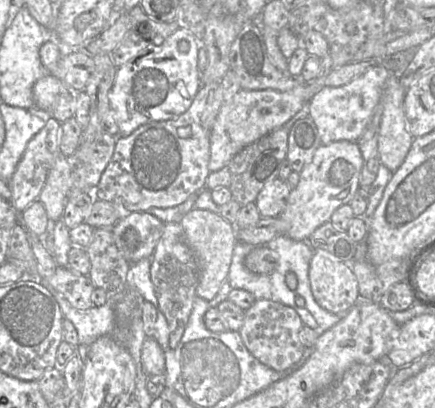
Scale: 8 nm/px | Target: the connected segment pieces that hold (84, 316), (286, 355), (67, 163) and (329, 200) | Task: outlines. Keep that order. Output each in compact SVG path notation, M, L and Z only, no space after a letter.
M51 289L64 317L75 327L80 344L91 345L99 337L113 335L116 329L115 304L122 291L107 293L107 301L102 306L91 306L85 310L74 308L58 291Z
M260 299L245 310L243 325L238 332L244 345L256 359L279 372L294 367L301 360L305 347L300 341L299 331L303 325L293 308L280 302Z
M60 153L50 170L38 197L50 221L61 220L66 202L71 194L72 160Z
M336 141L321 144L315 151L312 162L299 173L297 186L291 190L281 219L286 223L286 234L296 241L307 241L312 233L330 221L340 206L349 204L360 188L363 157L356 141Z

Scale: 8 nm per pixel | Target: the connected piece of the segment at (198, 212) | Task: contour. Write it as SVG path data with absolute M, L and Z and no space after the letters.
M193 208L180 217L179 222L184 231L184 239L195 255L199 265L199 282L197 296L212 300L218 293L228 273L232 261L233 250L237 242L237 229L226 221L219 213Z

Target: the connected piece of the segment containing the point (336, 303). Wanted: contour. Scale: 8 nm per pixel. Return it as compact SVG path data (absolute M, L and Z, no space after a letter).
M315 250L309 267L310 287L315 301L323 309L345 314L360 298L357 278L349 263L335 259L324 250Z

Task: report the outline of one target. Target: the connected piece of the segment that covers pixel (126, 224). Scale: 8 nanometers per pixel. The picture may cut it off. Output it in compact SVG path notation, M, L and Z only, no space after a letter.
M149 212L125 213L111 228L115 244L130 264L151 258L165 223Z

